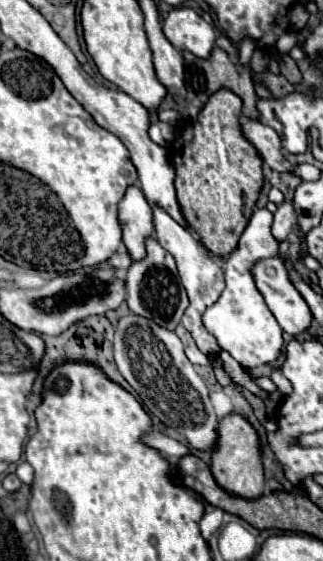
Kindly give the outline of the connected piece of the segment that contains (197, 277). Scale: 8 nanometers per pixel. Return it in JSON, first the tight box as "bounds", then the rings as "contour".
{"bounds":[152,206,224,358],"contour":[[[152,206],[152,214],[154,214],[154,230],[156,230],[154,236],[158,238],[160,246],[166,248],[166,250],[174,256],[176,266],[178,266],[180,280],[182,280],[182,284],[184,284],[184,288],[186,288],[186,292],[188,292],[188,298],[190,298],[190,306],[186,308],[186,312],[184,312],[184,316],[182,316],[182,324],[184,324],[184,328],[188,328],[188,332],[192,334],[196,346],[198,346],[206,356],[216,358],[222,350],[220,350],[216,338],[214,338],[212,334],[208,334],[206,328],[202,326],[202,312],[204,312],[208,306],[212,306],[212,304],[220,298],[220,294],[222,294],[222,290],[224,290],[224,274],[222,274],[222,268],[212,262],[212,256],[210,256],[210,252],[202,246],[202,242],[200,242],[192,232],[184,230],[178,222],[174,222],[160,206]]]}

